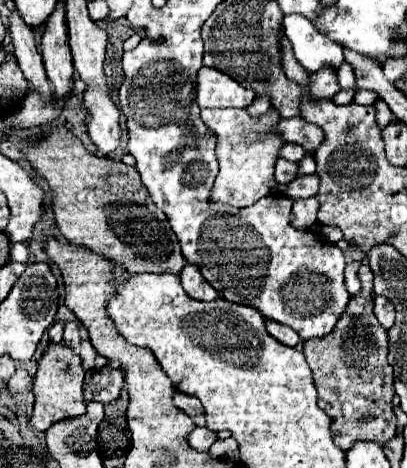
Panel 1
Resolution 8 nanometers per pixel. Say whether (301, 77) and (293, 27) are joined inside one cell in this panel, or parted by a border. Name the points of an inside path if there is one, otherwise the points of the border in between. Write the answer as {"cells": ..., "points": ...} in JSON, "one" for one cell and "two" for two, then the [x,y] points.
{"cells":"two","points":[[284,36],[290,41],[296,60],[304,67],[304,70],[307,70],[309,73]]}

